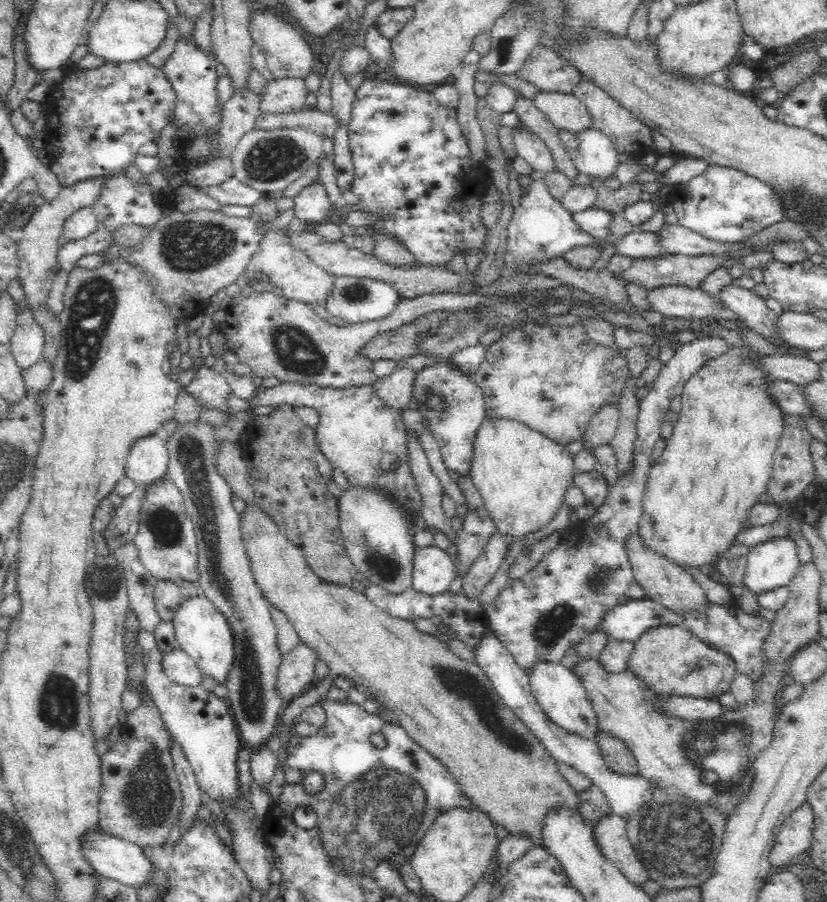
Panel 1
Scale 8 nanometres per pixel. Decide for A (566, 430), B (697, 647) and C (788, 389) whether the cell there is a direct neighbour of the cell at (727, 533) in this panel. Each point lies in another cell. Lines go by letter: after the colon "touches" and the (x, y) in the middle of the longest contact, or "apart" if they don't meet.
A: apart
B: apart
C: touches (771, 396)

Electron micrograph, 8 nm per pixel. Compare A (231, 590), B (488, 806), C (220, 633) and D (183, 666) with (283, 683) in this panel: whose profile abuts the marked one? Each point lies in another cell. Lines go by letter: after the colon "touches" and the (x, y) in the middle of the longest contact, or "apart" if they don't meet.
A: touches (276, 682)
B: touches (312, 648)
C: apart
D: apart

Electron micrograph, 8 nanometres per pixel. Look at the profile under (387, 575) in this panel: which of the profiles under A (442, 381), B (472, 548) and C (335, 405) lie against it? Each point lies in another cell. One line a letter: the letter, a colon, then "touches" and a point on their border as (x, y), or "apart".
A: apart
B: apart
C: touches (386, 496)

